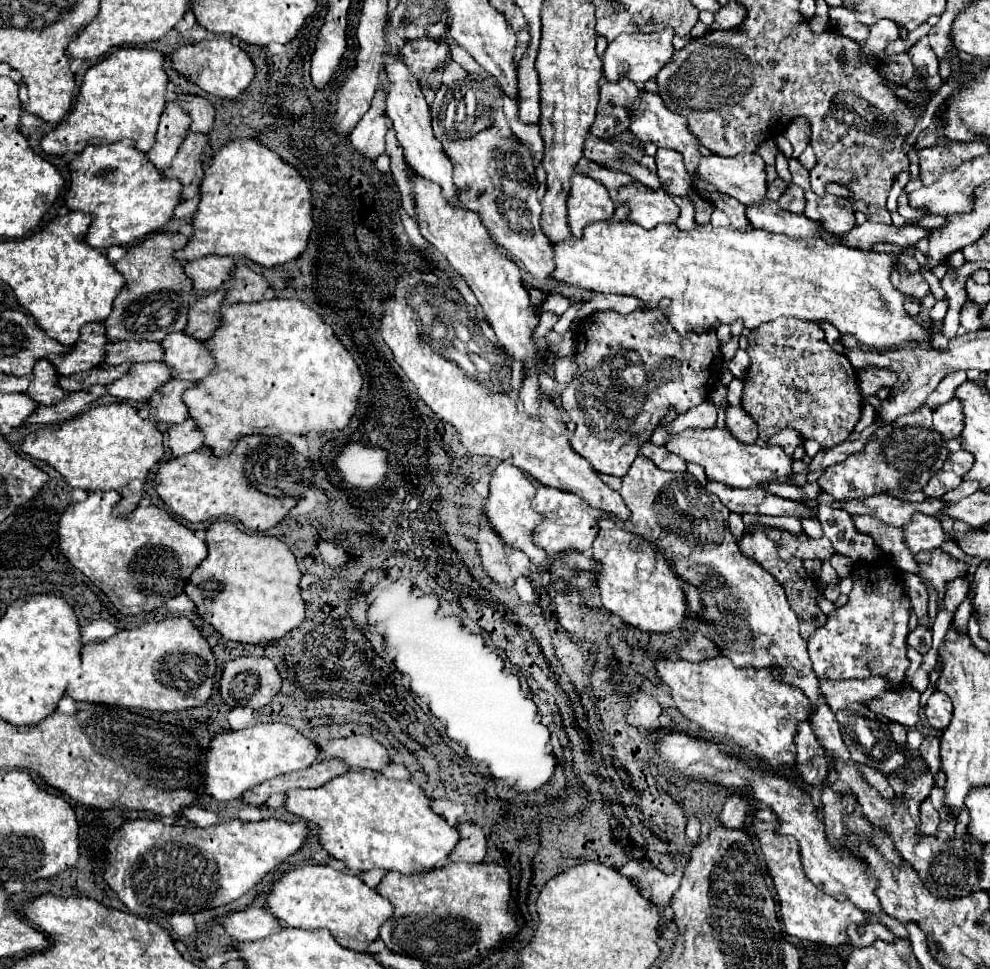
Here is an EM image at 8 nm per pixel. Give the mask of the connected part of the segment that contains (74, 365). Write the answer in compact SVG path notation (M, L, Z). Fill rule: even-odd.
M91 322L81 328L81 336L69 354L47 356L63 376L71 376L77 372L85 372L103 364L103 356L107 354L107 334L105 322Z

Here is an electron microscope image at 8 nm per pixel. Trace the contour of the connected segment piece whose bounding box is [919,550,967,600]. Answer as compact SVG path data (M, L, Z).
M941 550L933 552L931 564L919 564L921 580L931 580L933 588L939 592L939 598L943 600L945 584L947 580L955 580L957 576L967 574L967 564L961 560L953 560L949 554L943 554Z

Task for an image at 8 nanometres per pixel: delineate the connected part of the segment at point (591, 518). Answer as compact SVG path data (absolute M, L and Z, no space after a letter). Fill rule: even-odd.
M543 484L537 486L537 496L531 506L535 512L541 512L545 516L545 520L535 528L535 544L545 548L549 554L557 554L557 552L565 552L565 550L589 552L591 544L597 536L595 524L599 524L599 518L603 518L603 516L615 518L615 516L611 516L611 512L591 508L589 504L585 504L583 500L579 500L579 496L575 496L571 492L563 492L559 488L555 490L555 488L543 486Z

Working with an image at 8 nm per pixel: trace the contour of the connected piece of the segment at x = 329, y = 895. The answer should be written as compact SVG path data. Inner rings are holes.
M301 866L283 874L269 892L267 908L273 916L293 928L325 928L345 948L365 950L379 938L379 928L393 914L387 898L367 886L359 876L343 874L331 866Z

